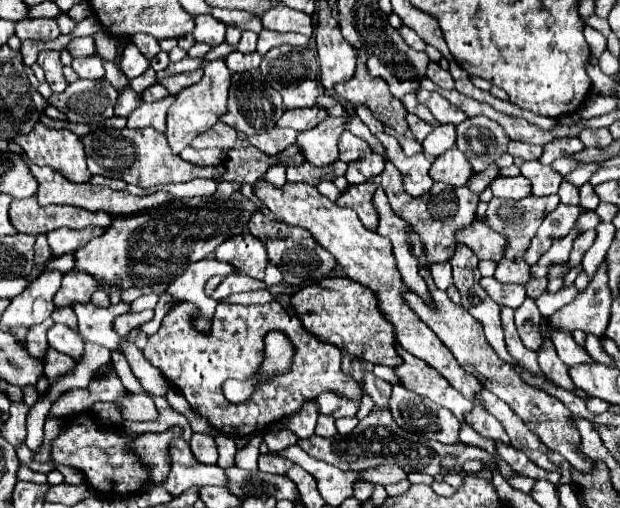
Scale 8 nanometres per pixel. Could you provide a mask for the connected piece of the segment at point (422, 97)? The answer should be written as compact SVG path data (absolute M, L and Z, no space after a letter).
M417 90L417 102L423 104L423 106L427 106L427 108L433 112L435 120L441 122L441 124L451 122L451 124L457 126L459 122L463 122L463 120L467 118L465 112L461 112L457 106L453 106L453 104L451 104L447 98L443 98L439 92Z

